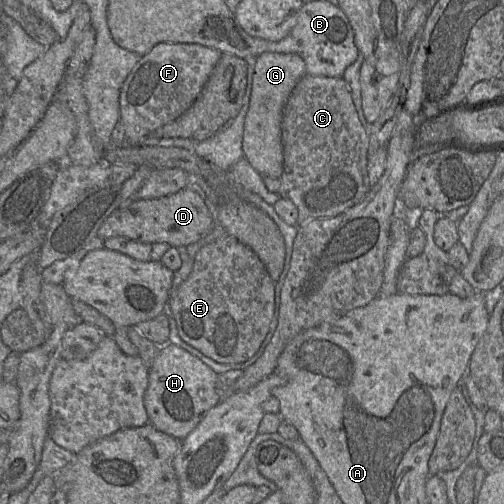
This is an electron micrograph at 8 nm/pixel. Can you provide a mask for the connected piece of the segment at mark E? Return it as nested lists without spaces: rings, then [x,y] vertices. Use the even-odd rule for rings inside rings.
[[[224,236],[204,245],[195,255],[192,270],[188,278],[183,281],[175,290],[171,288],[171,294],[167,303],[167,310],[164,312],[174,318],[178,333],[183,341],[199,350],[205,356],[222,364],[242,363],[250,359],[259,349],[267,335],[273,319],[275,307],[275,282],[271,279],[265,266],[255,252],[232,236]]]

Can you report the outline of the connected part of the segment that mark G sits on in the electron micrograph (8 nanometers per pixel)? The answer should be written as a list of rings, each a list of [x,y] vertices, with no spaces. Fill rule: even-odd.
[[[264,52],[256,59],[242,150],[244,157],[262,176],[280,178],[283,173],[282,114],[292,90],[306,73],[304,60],[295,53]]]

